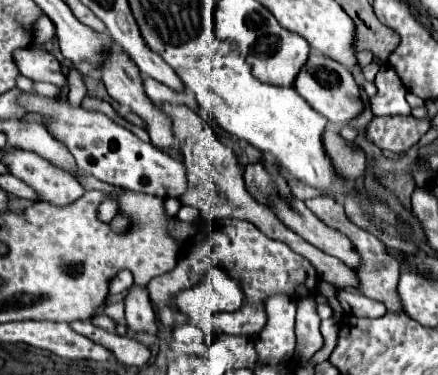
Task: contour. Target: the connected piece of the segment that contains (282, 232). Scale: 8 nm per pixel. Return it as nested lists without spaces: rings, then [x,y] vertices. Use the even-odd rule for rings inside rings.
[[[160,105],[160,107],[174,119],[176,135],[178,135],[180,145],[184,149],[184,163],[186,163],[186,167],[190,167],[190,179],[194,179],[194,187],[190,187],[190,191],[180,199],[182,205],[192,205],[192,207],[200,209],[202,213],[216,215],[218,219],[224,219],[224,217],[246,219],[246,221],[258,225],[258,229],[262,233],[266,233],[270,239],[278,239],[278,241],[286,243],[292,251],[310,259],[310,263],[314,263],[318,277],[322,281],[328,281],[328,283],[338,285],[338,287],[358,287],[358,279],[348,265],[344,265],[338,257],[332,257],[332,255],[320,251],[318,247],[310,245],[308,241],[304,241],[300,235],[296,235],[292,229],[288,229],[266,205],[260,205],[248,193],[244,179],[242,179],[238,159],[234,157],[234,153],[228,147],[224,147],[216,139],[212,127],[198,113],[190,111],[188,107],[170,107],[170,105]]]

